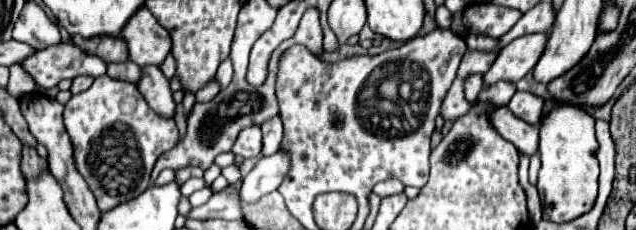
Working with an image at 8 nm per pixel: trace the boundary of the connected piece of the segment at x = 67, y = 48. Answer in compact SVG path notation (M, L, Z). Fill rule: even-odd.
M59 43L55 47L35 51L33 55L19 61L23 71L31 75L31 79L41 87L41 91L49 91L57 87L61 79L75 79L77 75L99 77L105 75L105 61L97 55L89 55L81 51L73 43Z

